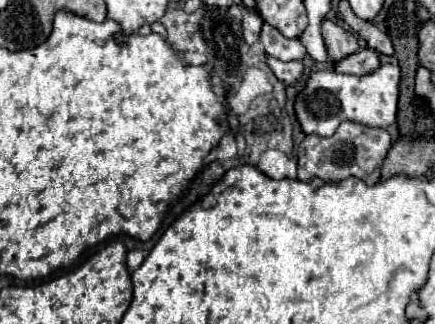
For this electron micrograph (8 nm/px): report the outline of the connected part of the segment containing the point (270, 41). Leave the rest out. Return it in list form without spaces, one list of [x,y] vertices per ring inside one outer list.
[[[266,23],[262,25],[260,41],[262,41],[266,53],[280,59],[280,61],[294,61],[294,59],[306,57],[306,49],[300,43],[300,39],[286,39],[272,25],[266,25]]]

